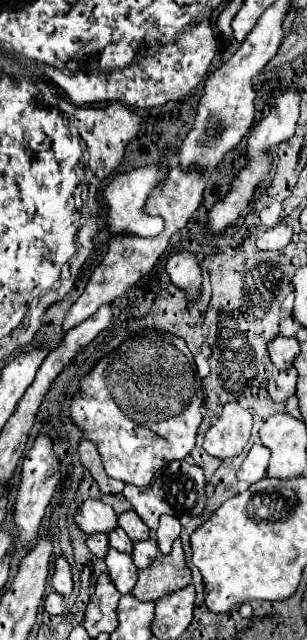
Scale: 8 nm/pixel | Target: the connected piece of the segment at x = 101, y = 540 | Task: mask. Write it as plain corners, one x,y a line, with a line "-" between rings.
105,533
89,535
89,539
87,539
87,547
91,549
91,553
93,553
93,555
97,555
97,557
105,559
105,555
107,555
107,551
109,551
109,539
107,539
107,535
105,535

